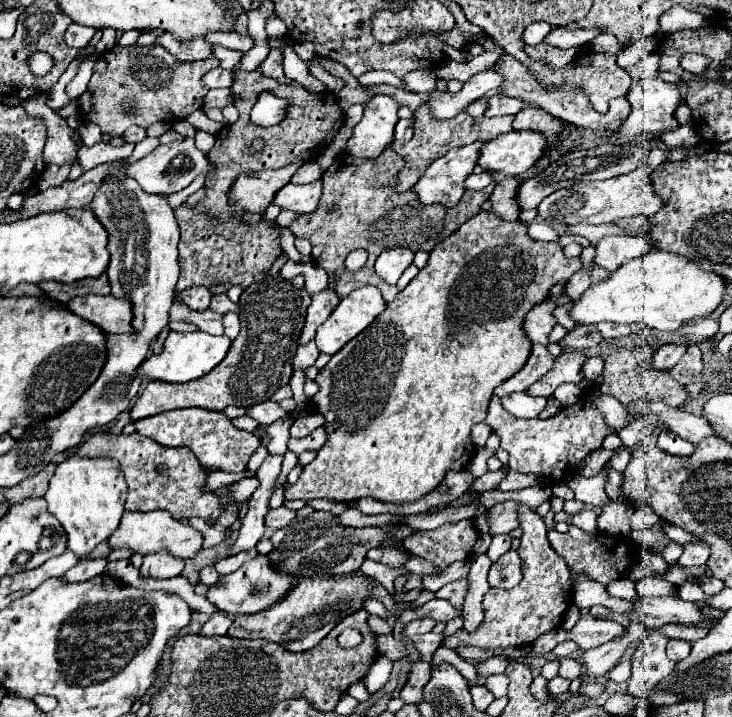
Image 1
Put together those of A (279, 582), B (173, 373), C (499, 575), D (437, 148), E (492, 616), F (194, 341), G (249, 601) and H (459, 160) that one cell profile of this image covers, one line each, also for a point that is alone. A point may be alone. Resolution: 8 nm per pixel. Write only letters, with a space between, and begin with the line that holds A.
A G
B F
C
D
E
H

